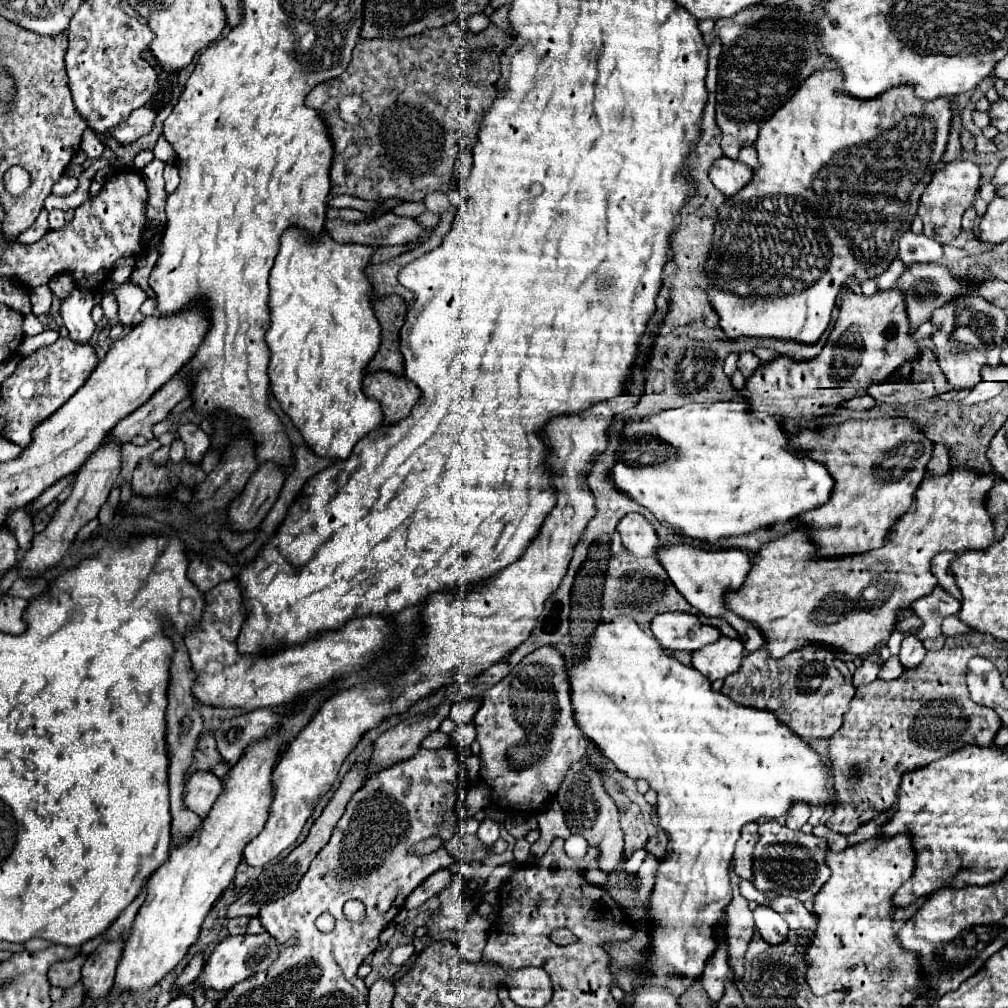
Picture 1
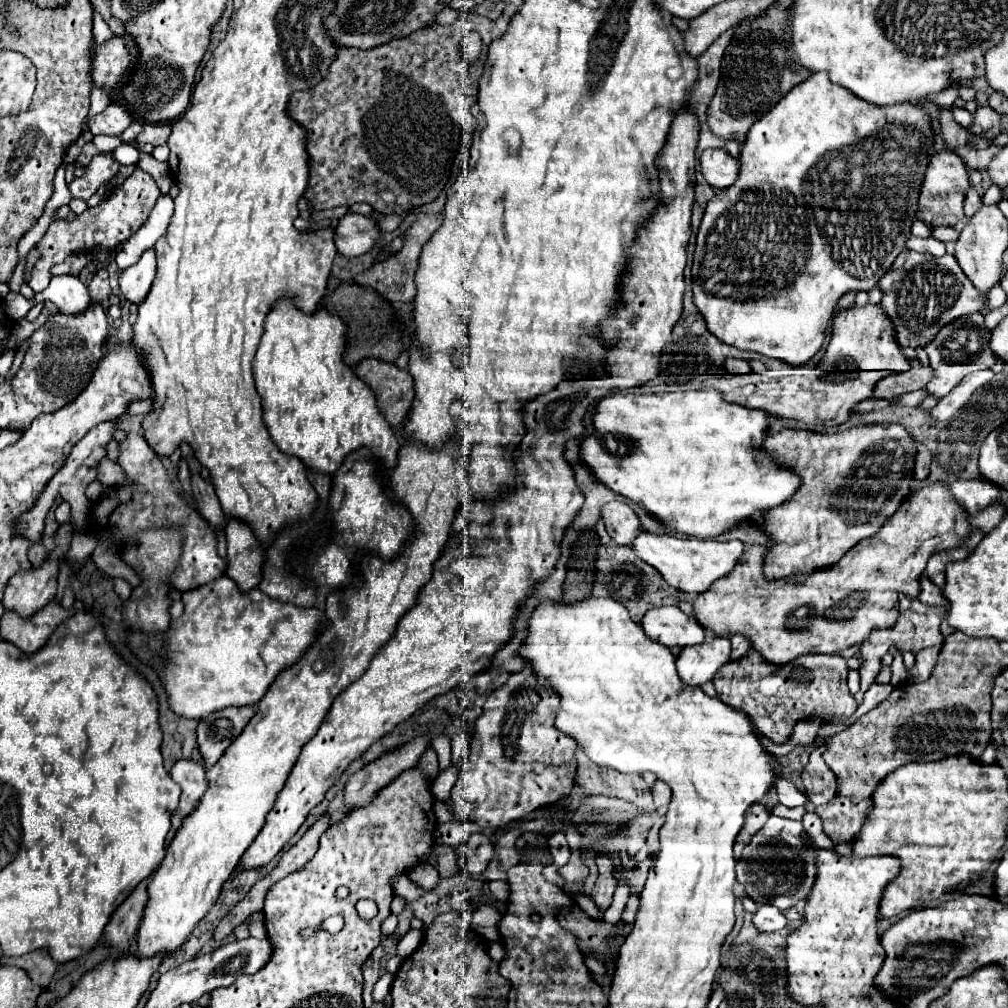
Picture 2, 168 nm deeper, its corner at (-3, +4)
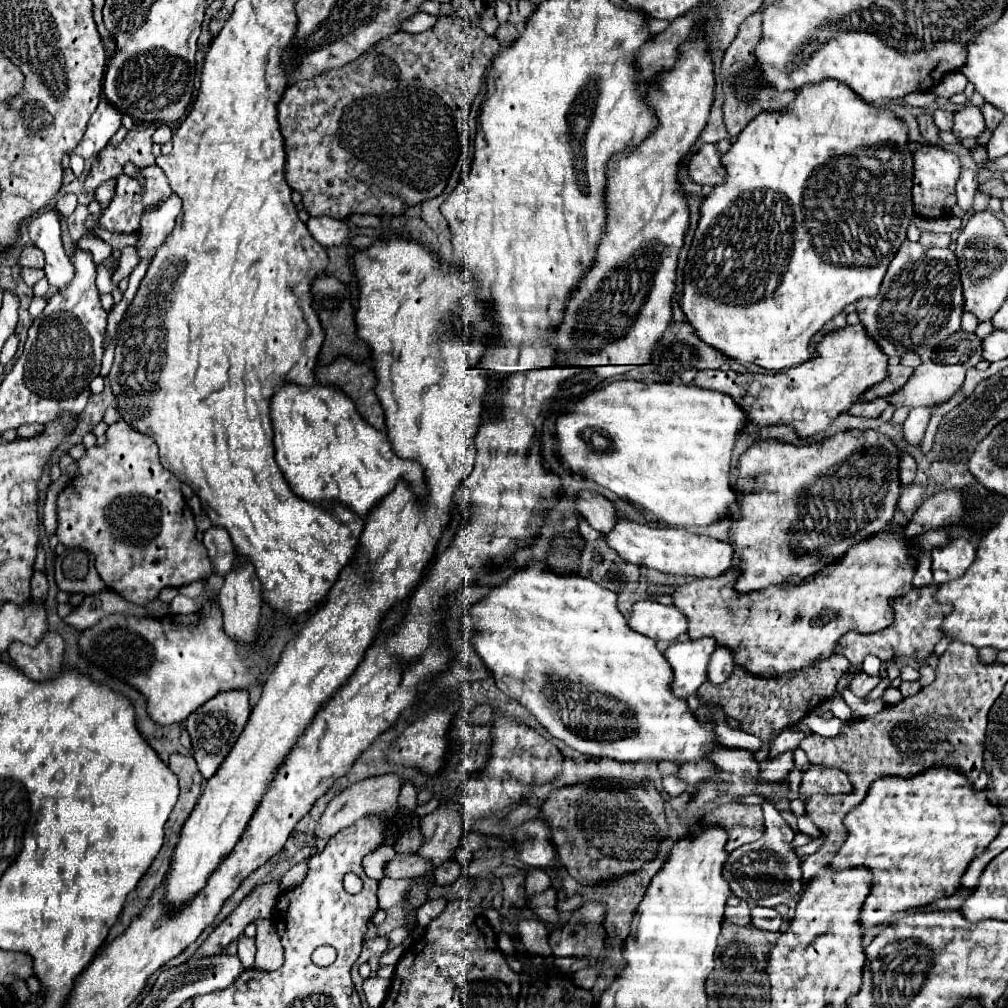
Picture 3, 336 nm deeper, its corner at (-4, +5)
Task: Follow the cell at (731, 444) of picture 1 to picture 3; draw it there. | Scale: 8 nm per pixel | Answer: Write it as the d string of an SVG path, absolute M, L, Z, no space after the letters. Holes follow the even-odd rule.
M616 380L616 382L598 387L584 400L573 404L570 409L562 408L556 415L556 438L558 438L558 448L562 454L562 460L568 462L568 466L574 474L590 478L598 486L612 490L618 498L628 500L644 516L648 514L652 520L656 520L662 526L664 524L666 526L710 526L710 524L726 518L730 514L732 506L738 502L738 494L730 486L730 470L732 470L730 460L732 460L732 450L738 440L738 434L742 432L742 428L746 424L748 424L748 416L726 394L720 394L714 390L704 390L698 386L688 386L688 384L666 384L666 382L664 384L662 382L644 384L644 382L634 382L634 380Z

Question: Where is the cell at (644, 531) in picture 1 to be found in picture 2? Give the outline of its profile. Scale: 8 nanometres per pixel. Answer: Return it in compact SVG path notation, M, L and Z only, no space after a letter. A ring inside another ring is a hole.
M609 501L601 507L601 519L609 537L619 545L629 545L629 537L641 529L633 509L621 501Z

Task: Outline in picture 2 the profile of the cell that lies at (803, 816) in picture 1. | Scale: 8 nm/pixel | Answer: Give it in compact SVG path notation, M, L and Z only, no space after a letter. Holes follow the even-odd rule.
M779 777L779 781L775 783L775 791L779 797L779 803L785 807L797 807L797 805L805 805L807 797L803 791L799 791L789 779Z

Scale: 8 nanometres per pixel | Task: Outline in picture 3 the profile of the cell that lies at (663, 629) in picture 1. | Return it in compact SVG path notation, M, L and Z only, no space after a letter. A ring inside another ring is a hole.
M654 600L636 602L628 626L656 642L676 642L688 634L688 618L674 606L664 606Z

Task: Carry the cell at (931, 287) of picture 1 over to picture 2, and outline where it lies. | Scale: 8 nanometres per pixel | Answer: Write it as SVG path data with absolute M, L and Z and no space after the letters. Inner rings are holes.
M905 249L897 255L891 269L881 277L879 289L883 291L881 309L891 319L895 341L901 349L925 347L933 341L941 327L963 315L979 311L987 299L981 297L973 285L969 285L969 279L953 255L945 253L943 257L933 257L929 253L917 253L911 249Z

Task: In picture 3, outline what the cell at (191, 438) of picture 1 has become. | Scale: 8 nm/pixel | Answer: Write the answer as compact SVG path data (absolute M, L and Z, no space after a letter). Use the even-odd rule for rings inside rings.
M210 526L204 532L204 546L208 550L208 556L214 564L214 570L222 576L228 574L228 570L234 566L236 562L236 550L232 546L230 534L226 532L226 528L222 526Z

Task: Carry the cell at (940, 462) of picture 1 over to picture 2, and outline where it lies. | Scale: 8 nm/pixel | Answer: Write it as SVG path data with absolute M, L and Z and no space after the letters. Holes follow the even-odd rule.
M917 445L917 461L915 461L915 479L925 479L929 475L929 465L931 465L931 457L929 451L925 449L925 445Z

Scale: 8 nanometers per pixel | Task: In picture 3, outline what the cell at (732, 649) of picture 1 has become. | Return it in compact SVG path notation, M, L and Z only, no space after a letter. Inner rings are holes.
M700 638L700 640L684 640L676 642L664 650L666 660L674 670L674 694L680 698L688 698L706 682L706 668L710 656L718 648L716 640Z

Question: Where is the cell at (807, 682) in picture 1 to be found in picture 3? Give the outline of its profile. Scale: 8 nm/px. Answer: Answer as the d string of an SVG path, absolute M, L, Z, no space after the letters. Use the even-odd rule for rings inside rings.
M834 654L826 660L814 662L808 668L800 668L790 674L782 674L774 678L760 678L736 666L734 672L730 674L730 680L726 680L726 684L704 682L702 688L698 688L698 694L706 702L724 706L726 716L738 720L744 732L754 734L762 742L766 742L766 740L774 740L776 734L782 732L786 726L800 722L816 706L828 700L834 694L838 680L846 674L848 668L850 668L850 662L842 654Z

